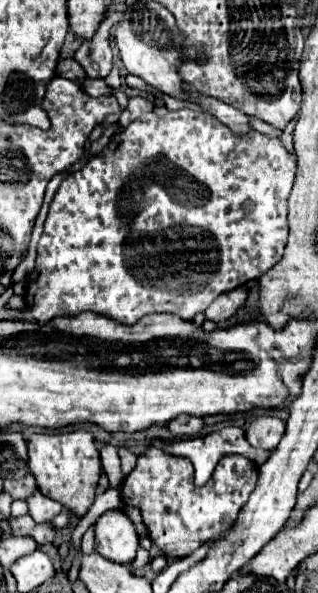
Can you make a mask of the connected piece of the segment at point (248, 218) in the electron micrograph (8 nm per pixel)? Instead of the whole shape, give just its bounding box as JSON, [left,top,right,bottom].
[24,108,296,324]

